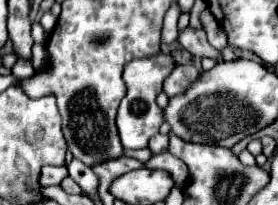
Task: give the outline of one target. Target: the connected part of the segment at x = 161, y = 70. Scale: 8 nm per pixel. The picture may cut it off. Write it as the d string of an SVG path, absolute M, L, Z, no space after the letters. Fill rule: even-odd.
M166 54L150 56L144 60L132 60L128 66L124 66L124 82L126 82L126 96L120 102L118 116L116 116L116 126L120 132L122 146L126 150L138 150L146 148L148 140L158 134L158 128L162 126L162 108L156 104L156 94L162 90L164 76L174 68L174 60Z

